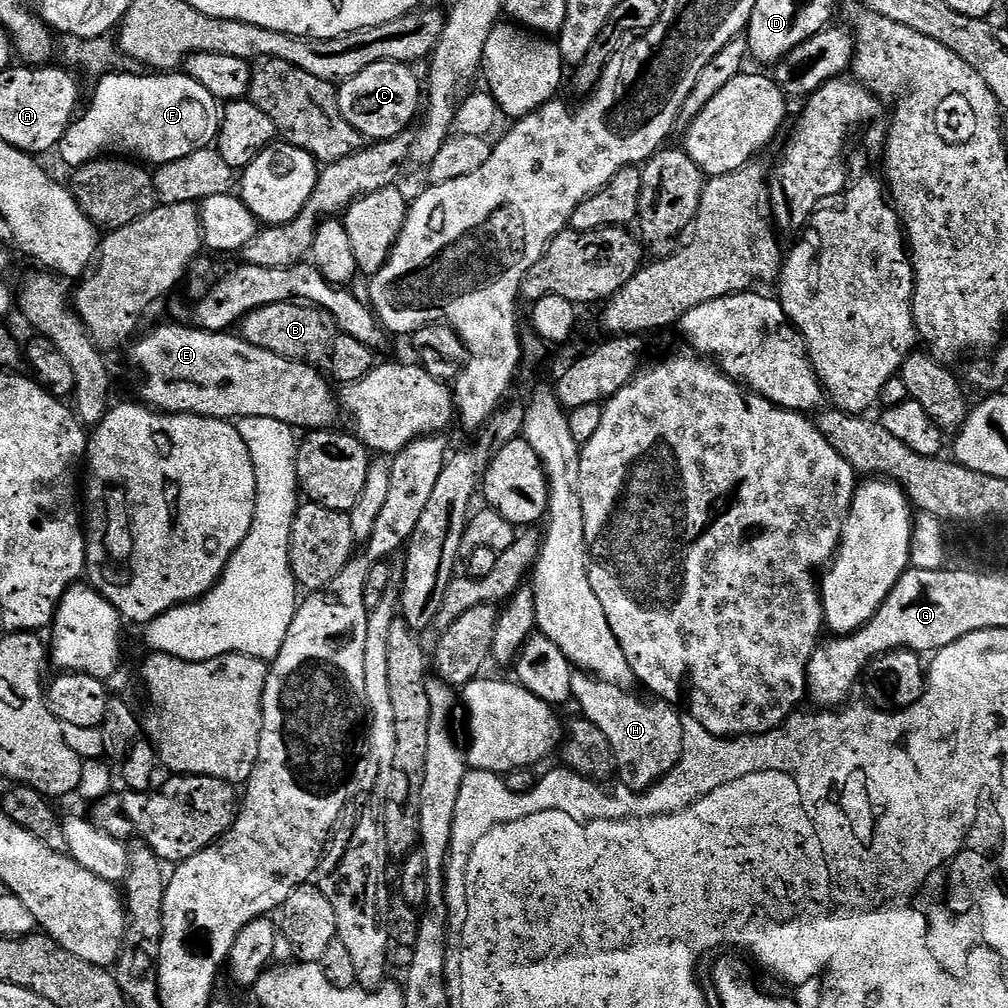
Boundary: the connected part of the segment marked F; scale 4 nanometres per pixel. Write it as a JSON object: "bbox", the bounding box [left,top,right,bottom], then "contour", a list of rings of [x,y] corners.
{"bbox":[56,72,220,168],"contour":[[[183,72],[144,74],[109,73],[97,79],[92,102],[67,128],[56,147],[57,154],[69,168],[77,168],[92,160],[109,156],[129,158],[152,166],[177,161],[198,149],[209,147],[220,129],[220,106],[201,83]]]}

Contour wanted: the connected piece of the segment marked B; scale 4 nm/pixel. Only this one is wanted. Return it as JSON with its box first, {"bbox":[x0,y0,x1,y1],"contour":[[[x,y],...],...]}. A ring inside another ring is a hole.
{"bbox":[238,302,338,366],"contour":[[[293,302],[262,306],[249,312],[238,324],[238,334],[246,342],[258,346],[262,350],[270,350],[270,354],[278,354],[282,358],[292,360],[295,364],[320,366],[329,359],[332,341],[338,335],[338,329],[332,322],[332,316],[311,304]]]}

